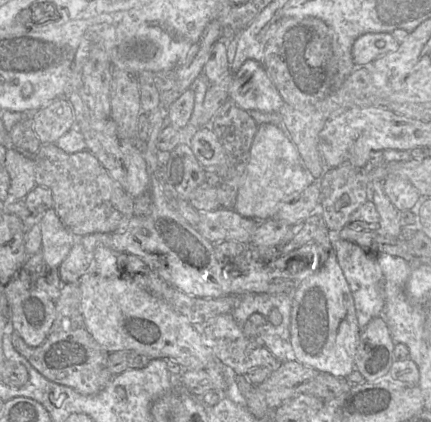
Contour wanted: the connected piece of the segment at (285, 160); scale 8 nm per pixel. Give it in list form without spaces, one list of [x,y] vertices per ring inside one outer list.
[[[261,124],[253,139],[250,159],[234,205],[245,218],[262,222],[273,218],[283,204],[292,201],[315,181],[282,126]]]

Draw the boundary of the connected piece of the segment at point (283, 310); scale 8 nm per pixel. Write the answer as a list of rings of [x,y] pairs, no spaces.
[[[244,294],[239,296],[239,302],[232,311],[233,318],[242,327],[252,314],[260,314],[266,319],[264,325],[264,347],[267,348],[277,359],[284,362],[286,353],[292,350],[290,339],[292,299],[291,294]]]

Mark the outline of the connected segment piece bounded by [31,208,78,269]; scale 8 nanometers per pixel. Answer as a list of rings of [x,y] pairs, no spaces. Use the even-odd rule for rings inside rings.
[[[51,208],[31,223],[38,222],[41,228],[42,245],[40,253],[50,269],[57,268],[65,260],[77,241],[63,224],[56,211]]]

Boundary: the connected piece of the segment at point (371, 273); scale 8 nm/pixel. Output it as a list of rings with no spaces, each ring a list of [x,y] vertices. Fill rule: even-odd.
[[[331,230],[330,232],[338,263],[353,293],[357,321],[362,330],[373,318],[382,314],[384,308],[383,272],[373,253],[367,252],[352,242],[343,240],[339,237],[338,232]]]

